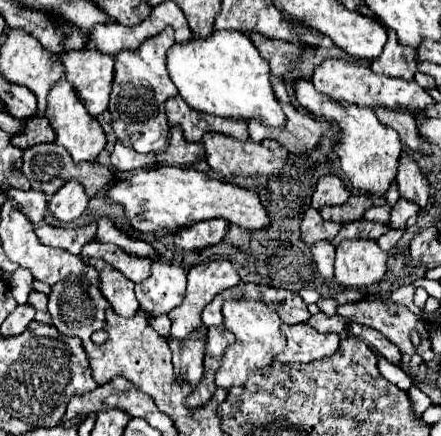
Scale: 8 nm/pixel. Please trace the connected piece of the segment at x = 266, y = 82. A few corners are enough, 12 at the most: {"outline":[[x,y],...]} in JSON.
{"outline":[[242,32],[174,44],[196,112],[284,126],[270,66]]}

